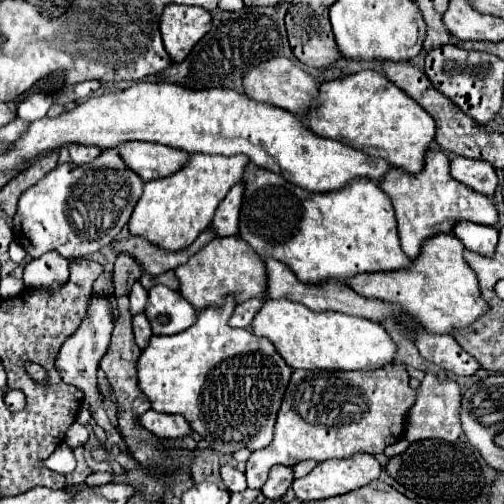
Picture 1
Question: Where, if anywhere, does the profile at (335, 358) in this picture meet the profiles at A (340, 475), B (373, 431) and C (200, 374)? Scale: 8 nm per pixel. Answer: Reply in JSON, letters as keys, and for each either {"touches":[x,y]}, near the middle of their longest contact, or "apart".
{"A":"apart","B":{"touches":[342,369]},"C":{"touches":[274,348]}}

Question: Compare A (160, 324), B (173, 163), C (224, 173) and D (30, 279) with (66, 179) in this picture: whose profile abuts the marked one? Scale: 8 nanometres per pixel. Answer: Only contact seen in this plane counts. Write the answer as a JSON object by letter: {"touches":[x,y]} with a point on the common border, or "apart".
{"A":"apart","B":{"touches":[128,165]},"C":{"touches":[136,204]},"D":{"touches":[54,251]}}

